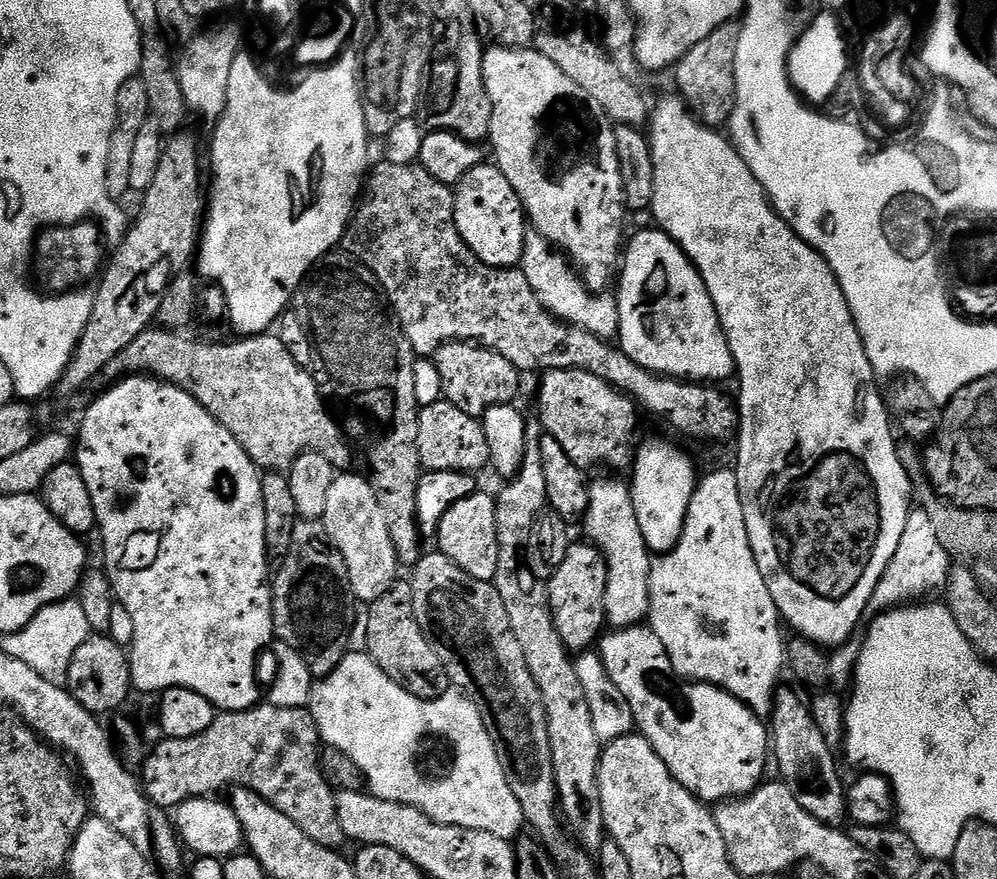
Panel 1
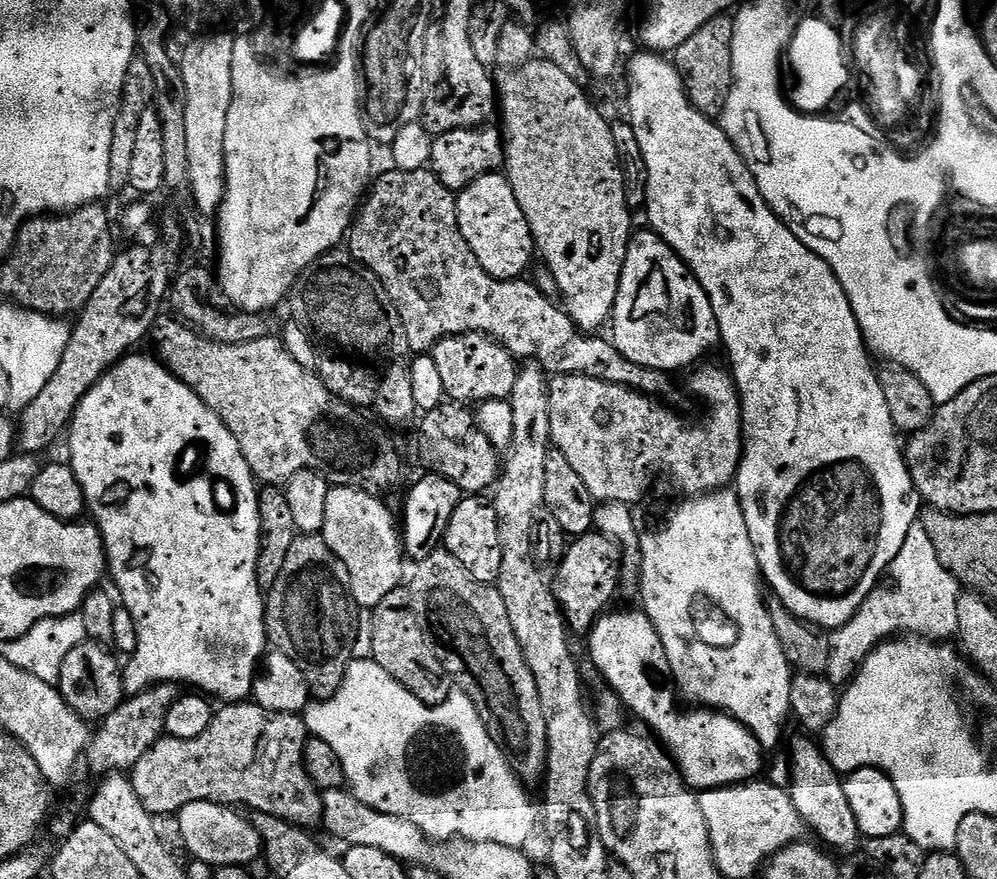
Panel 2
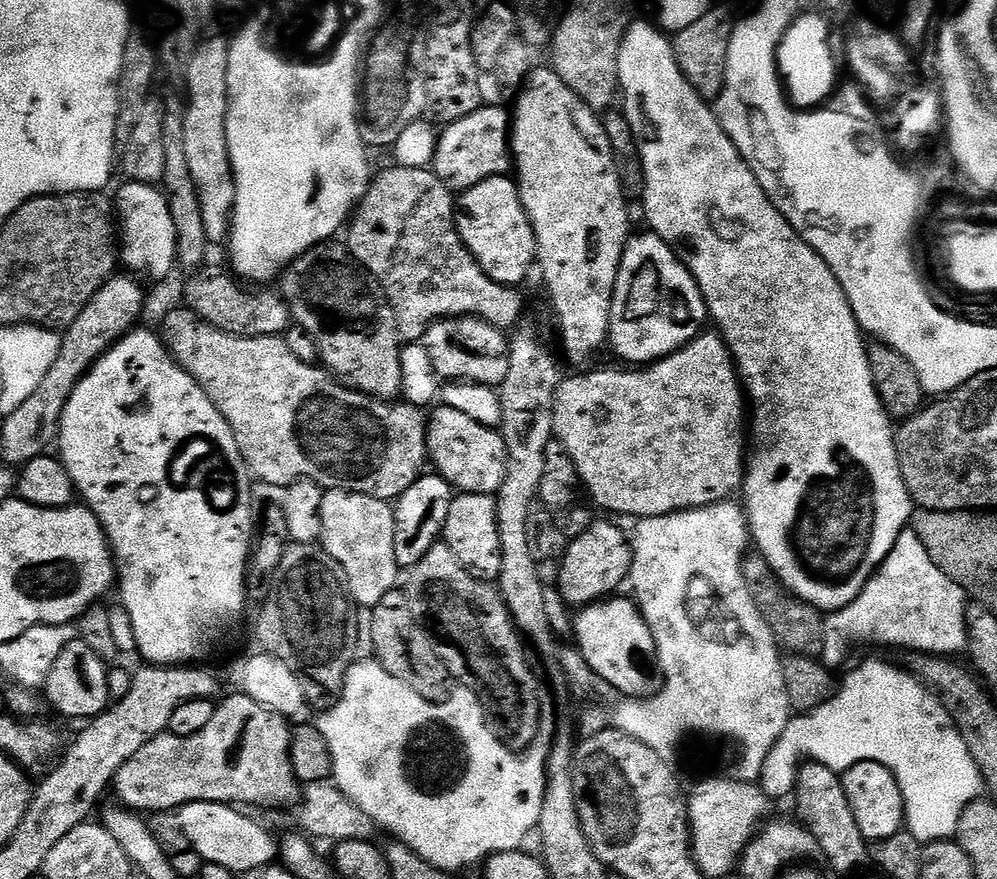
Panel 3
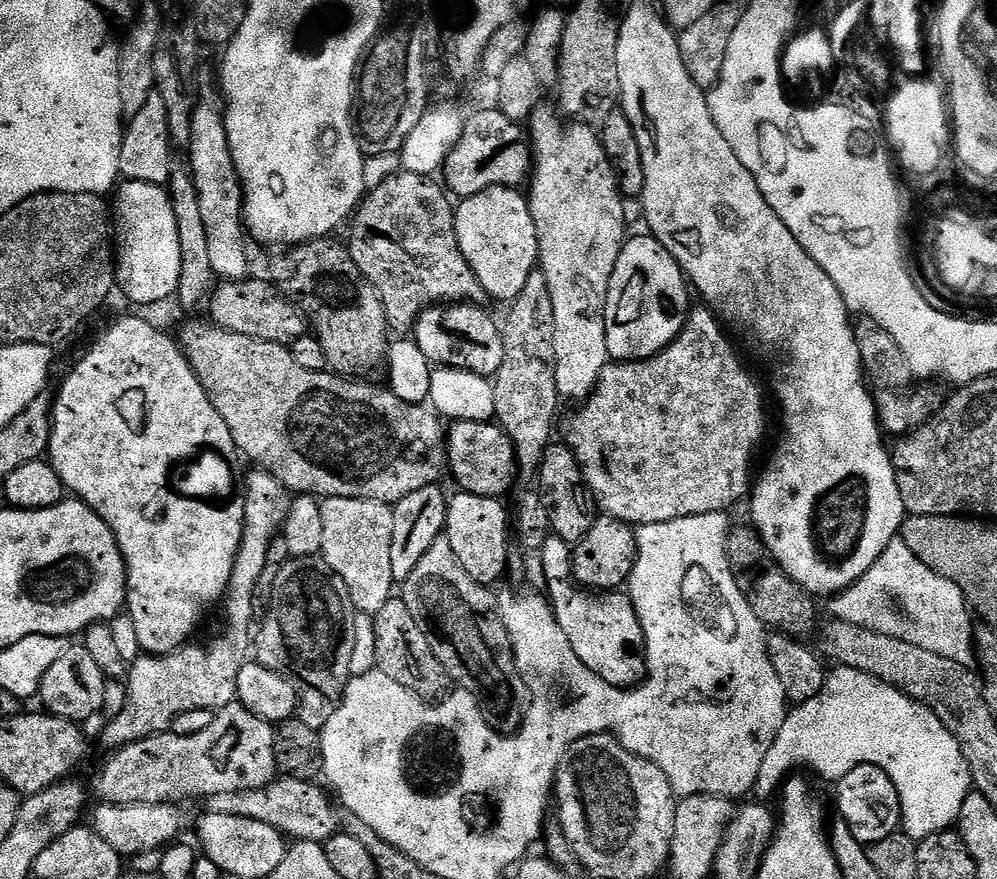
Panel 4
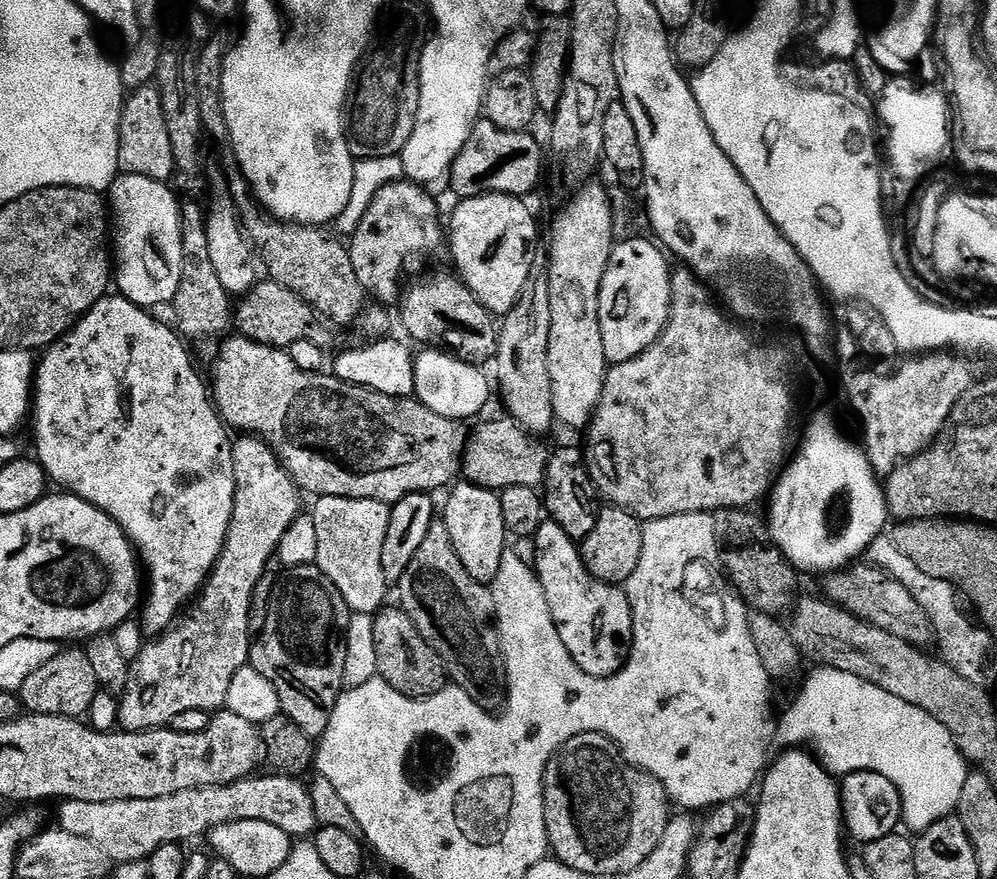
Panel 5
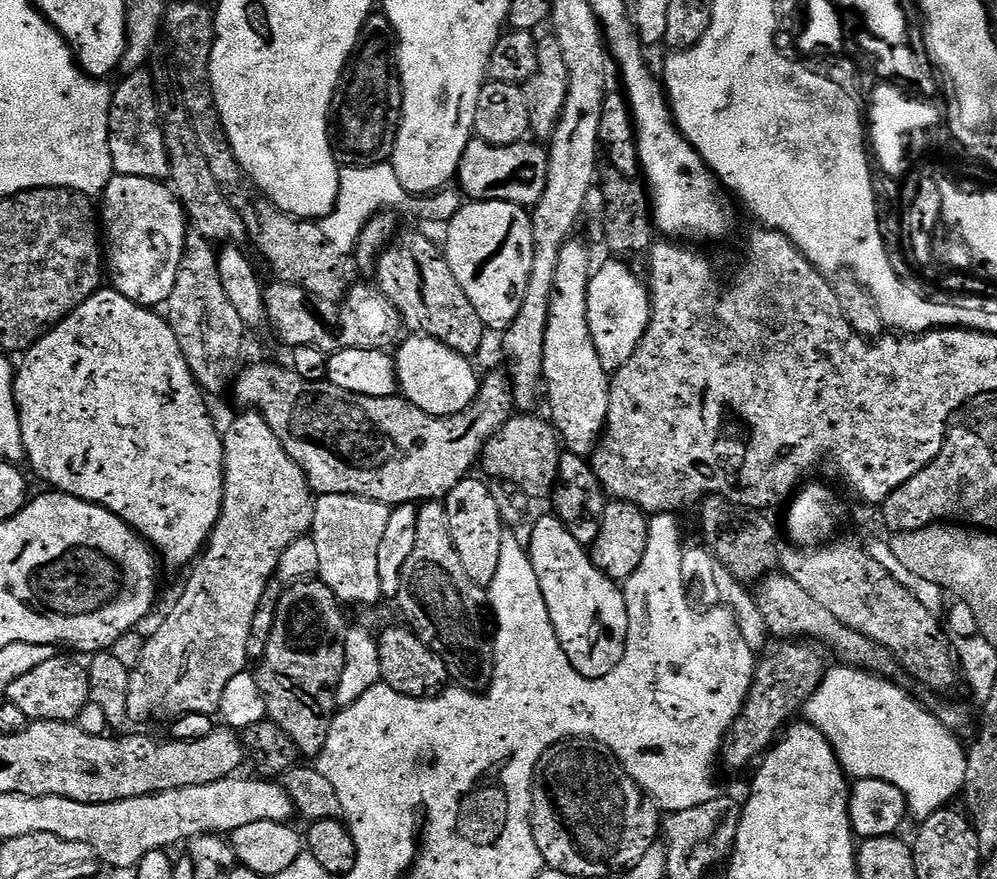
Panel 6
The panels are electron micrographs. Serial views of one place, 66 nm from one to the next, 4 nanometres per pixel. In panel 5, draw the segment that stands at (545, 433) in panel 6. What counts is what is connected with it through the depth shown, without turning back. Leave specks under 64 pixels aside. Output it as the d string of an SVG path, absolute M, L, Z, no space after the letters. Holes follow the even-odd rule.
M511 418L492 420L469 435L464 445L462 476L467 483L491 488L499 494L510 486L539 489L548 474L550 448Z

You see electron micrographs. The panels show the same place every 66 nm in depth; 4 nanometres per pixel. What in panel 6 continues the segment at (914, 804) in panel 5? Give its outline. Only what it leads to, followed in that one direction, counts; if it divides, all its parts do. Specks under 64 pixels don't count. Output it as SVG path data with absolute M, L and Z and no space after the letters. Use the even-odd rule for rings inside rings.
M835 666L825 673L824 680L818 686L818 690L810 697L807 704L804 706L803 715L806 717L807 723L815 725L820 729L836 749L837 756L840 757L840 763L843 764L845 772L852 778L867 778L870 780L885 780L894 786L898 786L898 790L902 790L904 796L908 800L908 811L913 817L917 816L917 821L922 822L930 814L934 814L939 808L951 805L952 800L956 795L961 795L964 779L966 778L967 770L967 755L965 745L959 744L957 737L954 735L951 728L946 727L939 715L935 711L927 712L910 693L904 688L899 688L896 684L891 684L891 679L881 678L879 675L871 672L866 672L862 668L850 668L847 666Z

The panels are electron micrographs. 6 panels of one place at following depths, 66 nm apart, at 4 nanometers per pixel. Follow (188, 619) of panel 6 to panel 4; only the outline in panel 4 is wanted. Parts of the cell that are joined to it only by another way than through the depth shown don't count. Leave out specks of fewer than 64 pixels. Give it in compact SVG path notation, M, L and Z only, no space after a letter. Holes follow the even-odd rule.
M254 470L248 476L248 492L244 497L244 529L242 530L242 542L238 546L238 554L234 562L234 570L230 574L228 590L224 593L222 609L224 608L224 633L217 640L209 644L196 644L189 642L183 648L168 652L164 656L141 654L130 664L126 672L126 691L124 693L124 705L122 714L111 717L104 728L104 744L108 750L125 748L127 744L133 744L139 740L145 740L151 736L158 736L167 732L172 727L174 718L186 710L206 710L211 708L219 710L236 700L236 687L238 686L238 674L242 666L250 656L250 632L248 627L254 624L252 615L252 603L254 602L254 585L258 583L258 574L262 574L262 566L266 566L266 554L270 554L270 546L277 539L278 533L284 527L284 520L288 517L290 493L283 484L278 482L268 472Z

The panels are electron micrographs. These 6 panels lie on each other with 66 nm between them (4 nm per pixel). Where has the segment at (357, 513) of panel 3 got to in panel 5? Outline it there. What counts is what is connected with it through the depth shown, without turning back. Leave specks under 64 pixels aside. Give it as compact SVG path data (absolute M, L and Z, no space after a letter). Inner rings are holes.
M321 496L315 504L316 509L311 509L310 515L314 530L318 530L316 567L338 586L353 613L379 612L385 603L384 595L390 592L382 570L382 546L386 546L386 530L392 517L389 505L337 496Z

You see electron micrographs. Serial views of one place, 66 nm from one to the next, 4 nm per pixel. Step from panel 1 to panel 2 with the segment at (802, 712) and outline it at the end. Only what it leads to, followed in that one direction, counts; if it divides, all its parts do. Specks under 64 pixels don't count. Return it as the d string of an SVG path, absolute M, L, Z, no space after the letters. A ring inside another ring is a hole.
M807 735L796 736L792 740L792 760L790 759L790 795L794 802L794 810L804 820L805 829L809 833L813 832L817 841L825 845L833 844L840 852L860 852L862 848L862 837L858 818L854 818L854 810L850 810L850 802L846 802L846 790L841 773L834 770L834 766L826 758L823 747L816 744Z

